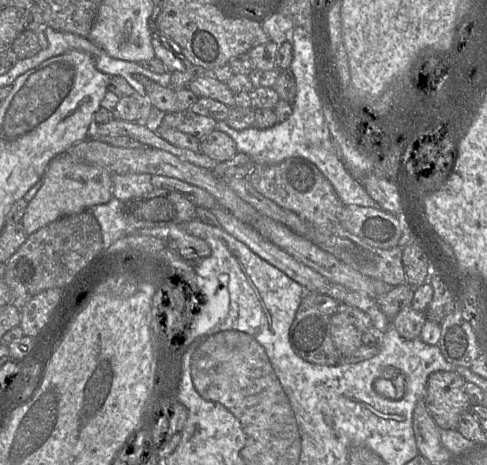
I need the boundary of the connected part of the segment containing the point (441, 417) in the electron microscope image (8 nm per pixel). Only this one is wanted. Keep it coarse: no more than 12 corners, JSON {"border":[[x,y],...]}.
{"border":[[456,372],[428,377],[425,404],[439,428],[470,409]]}

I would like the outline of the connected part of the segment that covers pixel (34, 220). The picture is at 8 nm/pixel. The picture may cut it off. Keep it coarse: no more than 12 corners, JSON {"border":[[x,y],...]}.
{"border":[[58,155],[21,219],[29,236],[106,204],[112,173]]}

